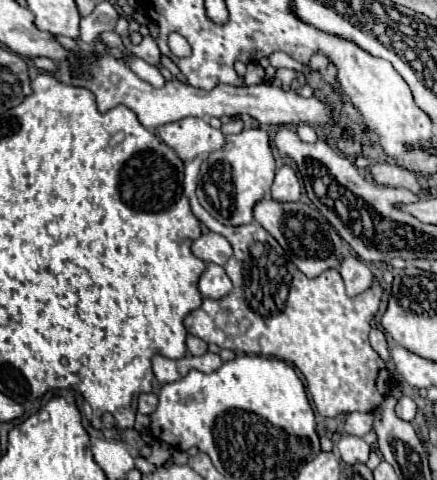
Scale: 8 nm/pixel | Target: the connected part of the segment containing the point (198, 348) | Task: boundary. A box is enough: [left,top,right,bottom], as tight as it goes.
[186,334,208,356]

